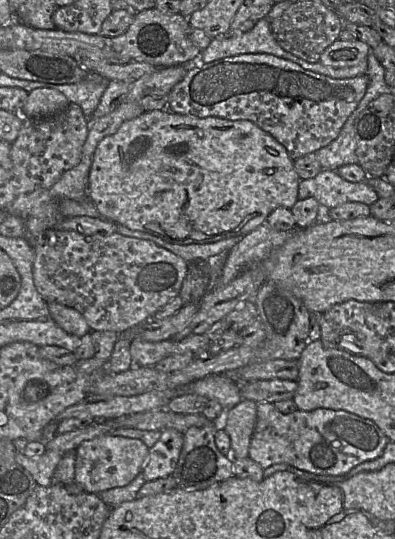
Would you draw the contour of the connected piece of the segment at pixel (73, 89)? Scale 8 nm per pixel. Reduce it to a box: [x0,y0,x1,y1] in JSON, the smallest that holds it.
[50,72,110,119]

